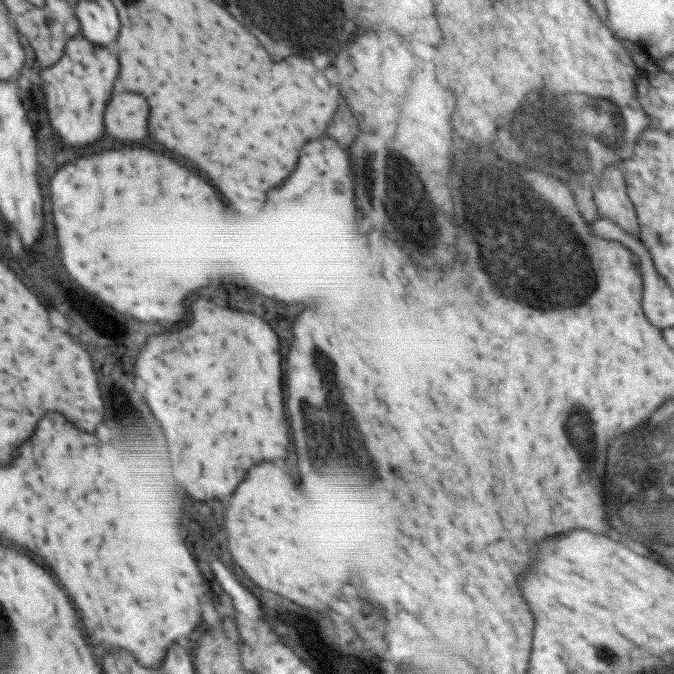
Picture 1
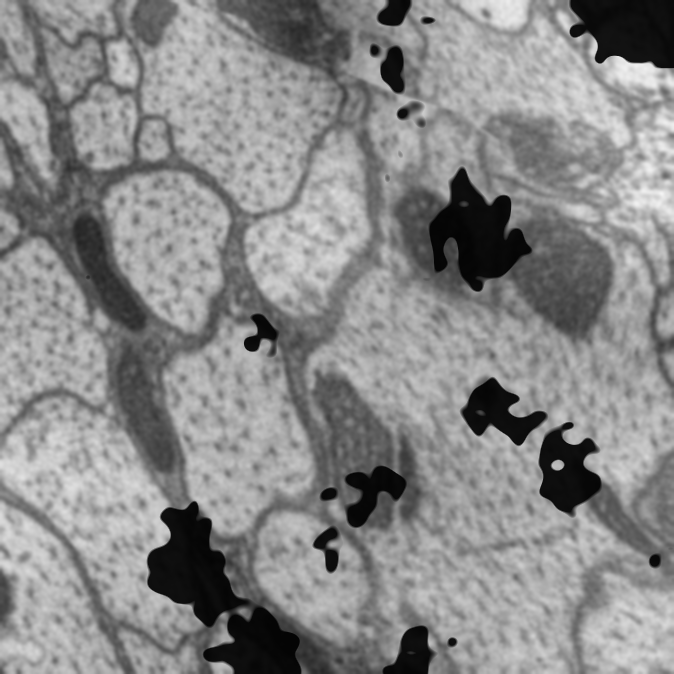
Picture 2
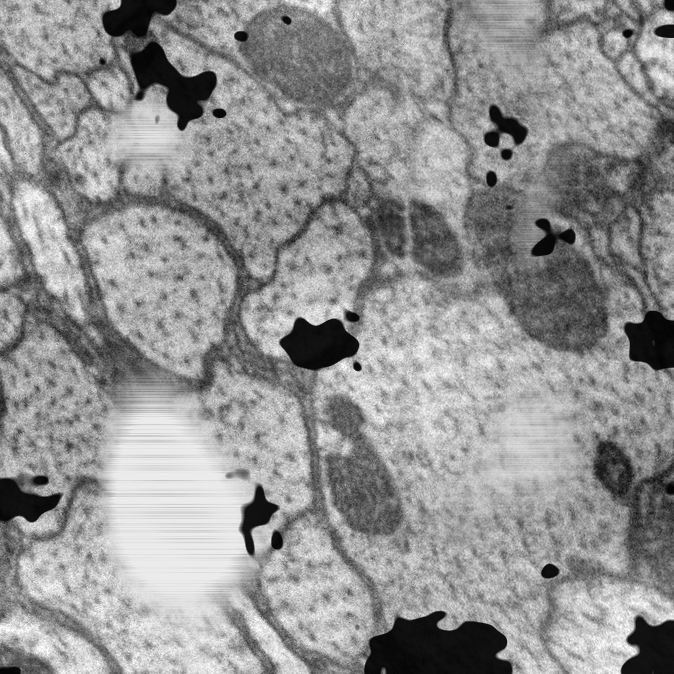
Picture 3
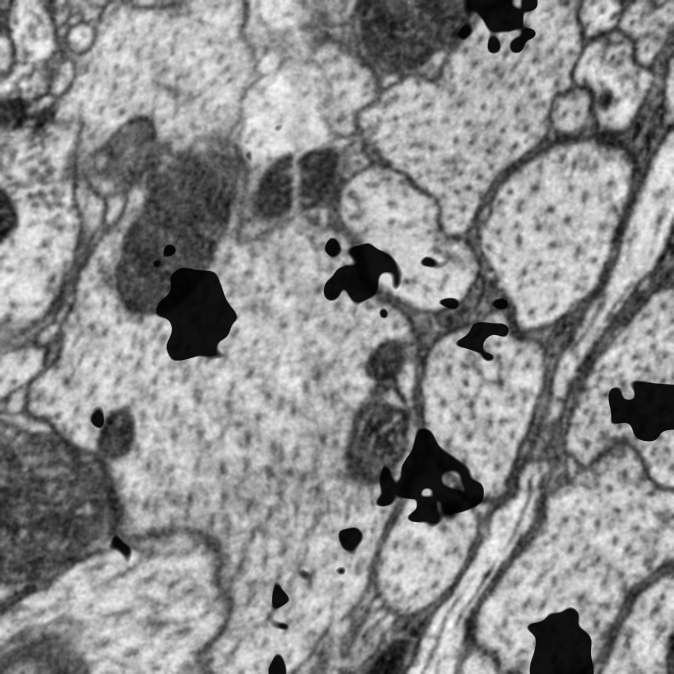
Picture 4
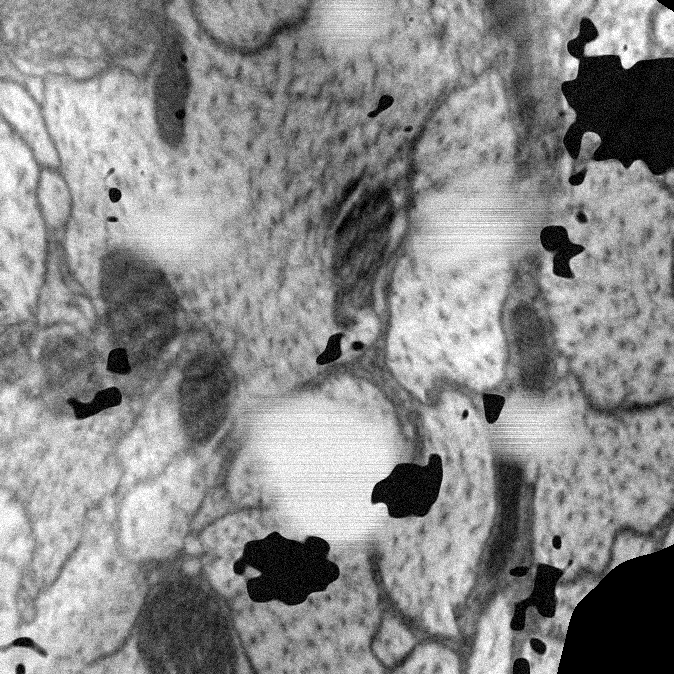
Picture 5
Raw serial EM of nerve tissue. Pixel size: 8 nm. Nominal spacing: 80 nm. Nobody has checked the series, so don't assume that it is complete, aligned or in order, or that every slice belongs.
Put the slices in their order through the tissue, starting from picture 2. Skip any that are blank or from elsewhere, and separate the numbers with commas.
2, 5, 1, 3, 4

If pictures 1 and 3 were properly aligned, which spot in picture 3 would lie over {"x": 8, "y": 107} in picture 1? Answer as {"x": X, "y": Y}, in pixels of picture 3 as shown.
{"x": 31, "y": 182}

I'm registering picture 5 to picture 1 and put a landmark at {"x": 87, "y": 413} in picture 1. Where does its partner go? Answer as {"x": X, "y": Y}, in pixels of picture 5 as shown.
{"x": 569, "y": 381}

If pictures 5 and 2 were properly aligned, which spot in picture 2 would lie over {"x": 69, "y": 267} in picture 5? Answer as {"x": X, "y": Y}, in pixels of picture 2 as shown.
{"x": 638, "y": 244}

